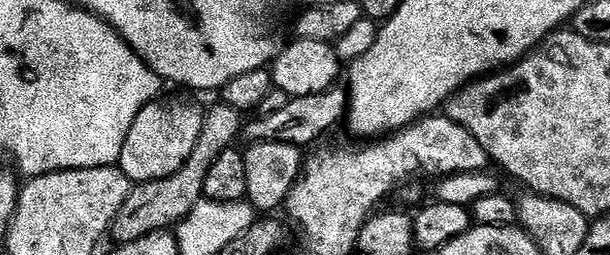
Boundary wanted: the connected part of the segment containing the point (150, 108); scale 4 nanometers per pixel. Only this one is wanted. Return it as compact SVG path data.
M157 98L138 114L134 126L124 143L119 167L125 169L133 181L161 180L178 169L192 157L204 129L205 109L188 100Z

